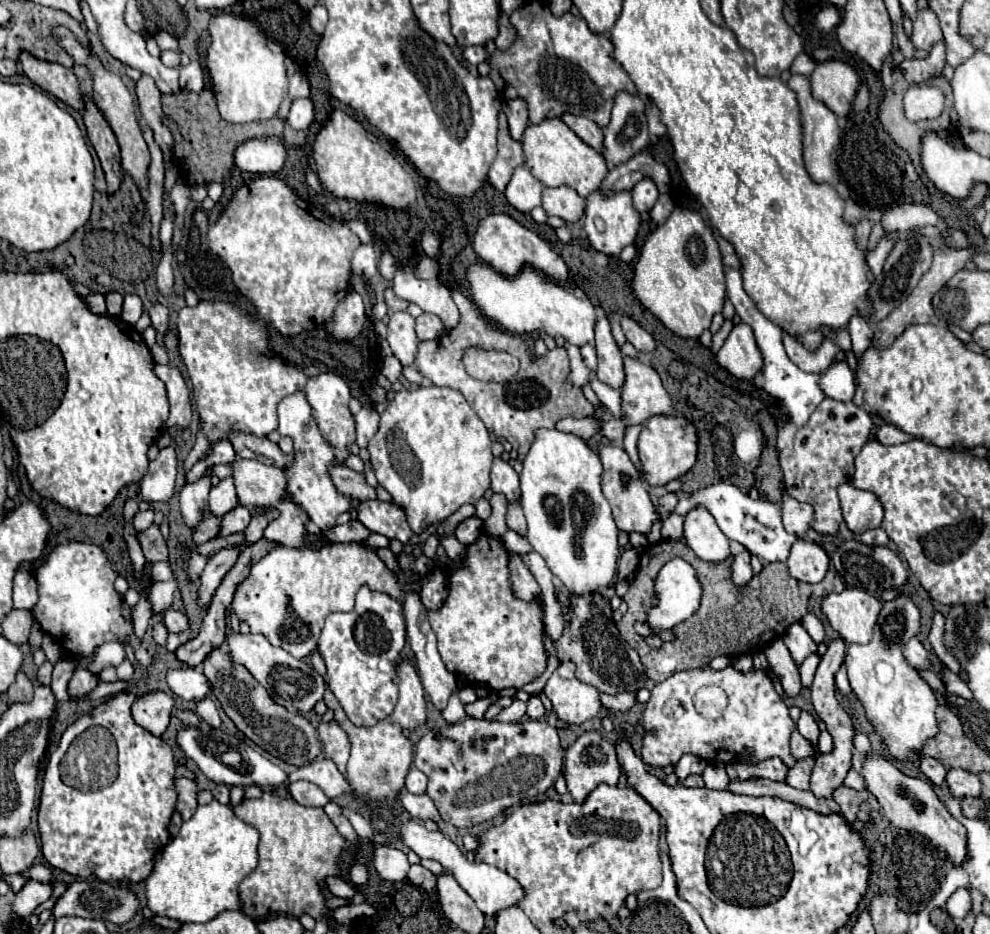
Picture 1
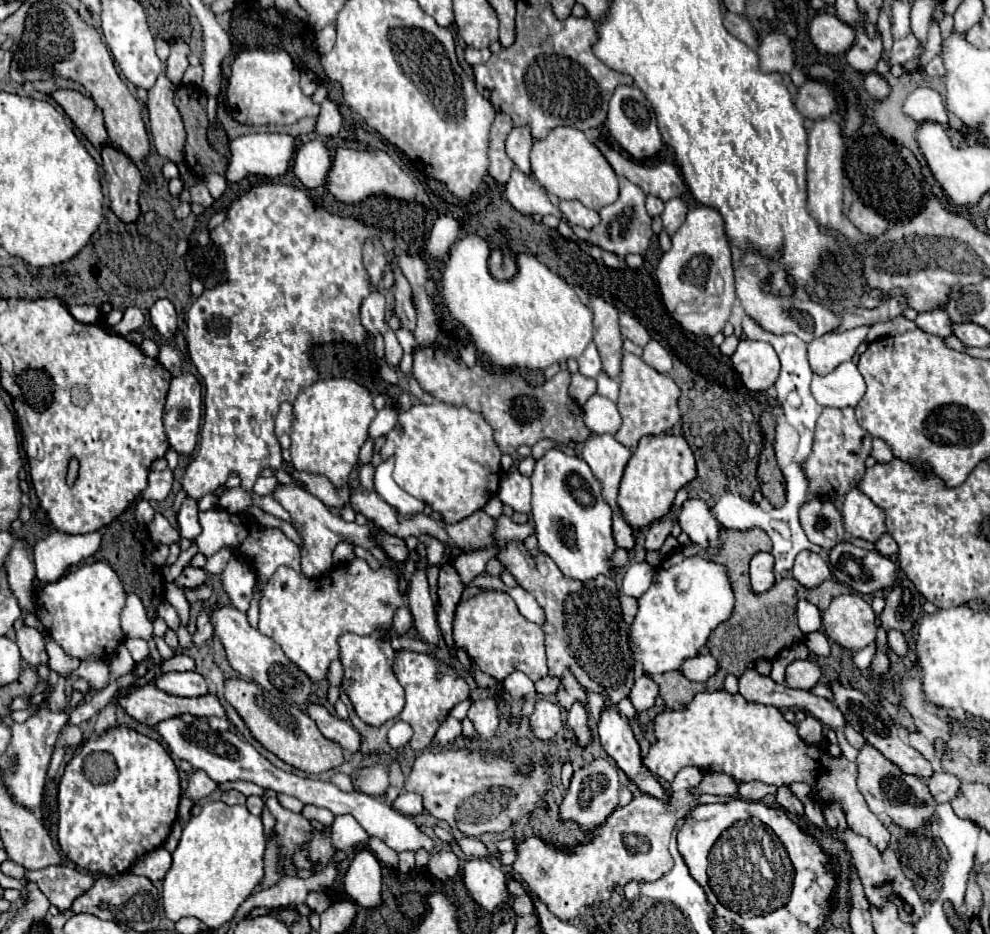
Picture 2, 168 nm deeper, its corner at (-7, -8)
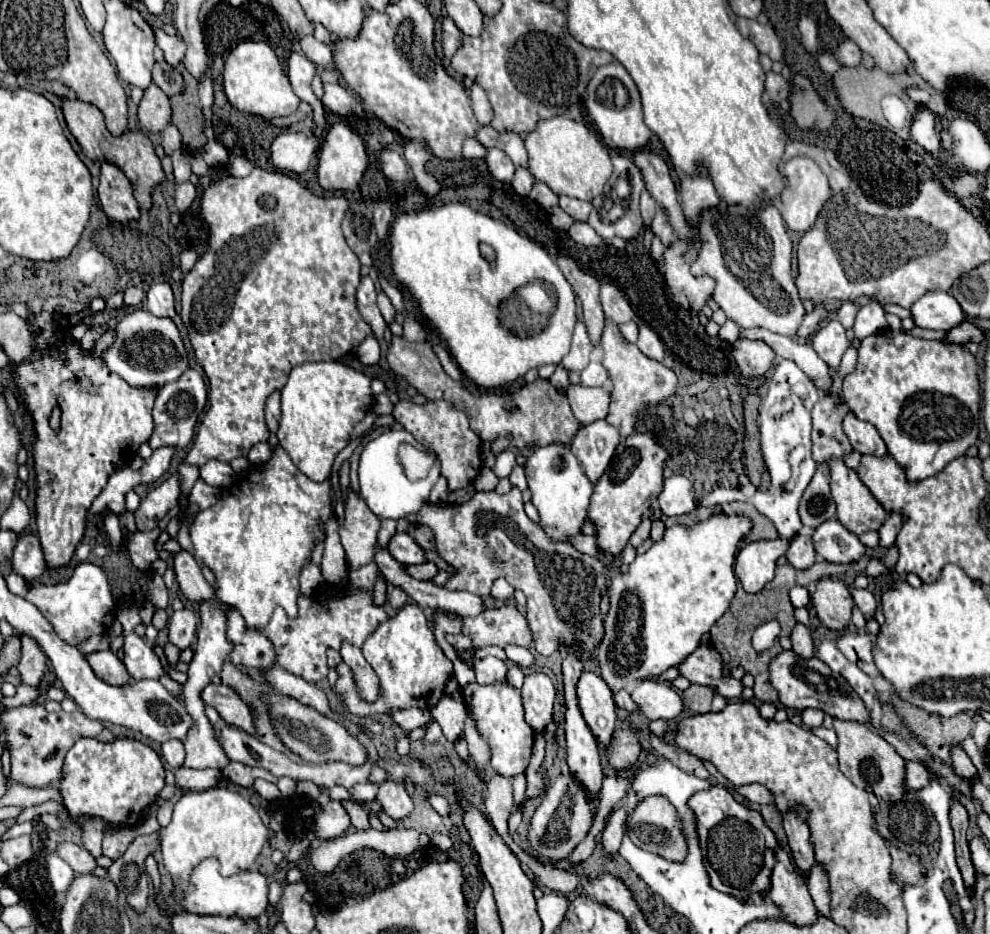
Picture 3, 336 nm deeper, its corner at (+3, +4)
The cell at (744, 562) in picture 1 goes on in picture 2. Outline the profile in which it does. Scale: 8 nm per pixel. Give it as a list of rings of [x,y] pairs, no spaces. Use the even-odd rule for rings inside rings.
[[[758,552],[750,562],[750,580],[754,592],[764,592],[774,584],[774,558],[768,552]]]

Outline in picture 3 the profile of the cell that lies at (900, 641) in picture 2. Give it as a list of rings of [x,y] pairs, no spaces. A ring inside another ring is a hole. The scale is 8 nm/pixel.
[[[850,588],[850,592],[852,592],[852,598],[854,598],[854,604],[862,610],[862,614],[866,618],[874,616],[874,610],[876,610],[874,596],[868,590],[858,590],[858,588]]]

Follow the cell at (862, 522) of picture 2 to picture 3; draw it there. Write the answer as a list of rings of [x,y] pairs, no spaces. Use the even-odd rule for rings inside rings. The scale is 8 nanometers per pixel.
[[[830,458],[832,470],[832,496],[838,506],[836,518],[852,534],[864,534],[868,530],[878,530],[888,512],[874,500],[870,490],[860,482],[858,474],[844,466],[840,458]]]

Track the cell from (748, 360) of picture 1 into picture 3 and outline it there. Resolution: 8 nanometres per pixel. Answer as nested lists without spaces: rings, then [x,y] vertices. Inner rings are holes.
[[[738,338],[734,342],[732,356],[744,376],[766,374],[774,360],[774,350],[764,342],[752,342],[748,338]]]

